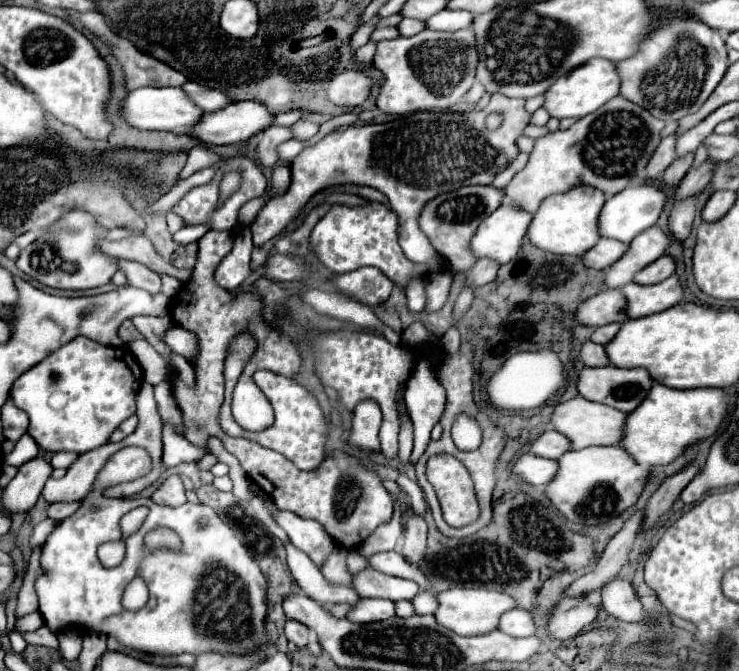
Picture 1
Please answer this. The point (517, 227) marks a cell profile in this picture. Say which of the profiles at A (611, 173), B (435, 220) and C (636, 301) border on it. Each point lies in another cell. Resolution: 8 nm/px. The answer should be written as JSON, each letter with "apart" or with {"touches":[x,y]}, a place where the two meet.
{"A":{"touches":[518,208]},"B":{"touches":[476,230]},"C":"apart"}

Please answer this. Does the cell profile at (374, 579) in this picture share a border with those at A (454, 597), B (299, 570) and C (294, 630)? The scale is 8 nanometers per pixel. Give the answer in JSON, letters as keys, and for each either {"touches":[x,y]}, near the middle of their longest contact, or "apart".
{"A":"apart","B":{"touches":[355,592]},"C":"apart"}

